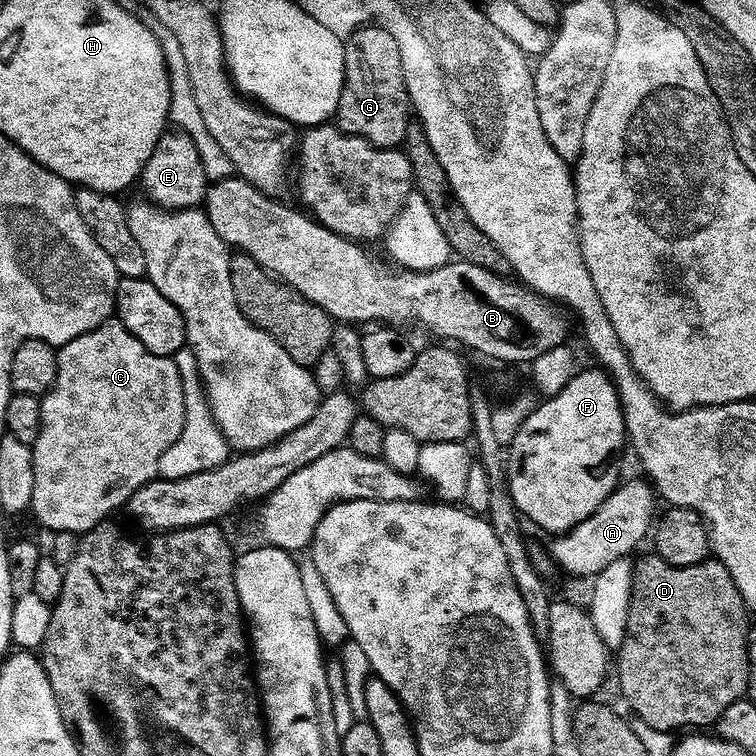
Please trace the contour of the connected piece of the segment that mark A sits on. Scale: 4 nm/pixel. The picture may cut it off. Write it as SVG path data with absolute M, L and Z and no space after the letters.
M647 479L621 483L612 497L586 522L553 539L556 541L552 544L552 556L557 566L572 576L603 577L606 566L614 566L614 562L629 559L633 555L631 552L647 536L649 539L658 516L656 500L658 493Z

